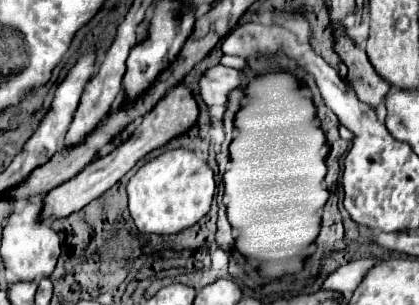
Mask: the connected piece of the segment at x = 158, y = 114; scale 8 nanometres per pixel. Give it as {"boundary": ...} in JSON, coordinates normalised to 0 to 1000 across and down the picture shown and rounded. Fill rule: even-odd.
{"boundary":[[[418,279],[418,285],[408,285],[394,305],[394,318],[317,416],[313,449],[294,475],[284,475],[284,489],[274,489],[255,515],[241,515],[227,534],[208,541],[179,580],[169,580],[150,607],[136,607],[131,620],[122,620],[122,633],[107,639],[98,718],[103,725],[112,725],[112,718],[150,718],[150,711],[165,711],[169,698],[184,698],[208,666],[217,666],[222,652],[232,652],[236,639],[246,639],[255,620],[265,620],[351,502],[360,502],[360,495],[399,475],[408,456],[418,456],[418,449],[446,436],[456,416],[465,416],[470,390],[475,390],[475,344],[470,344],[470,331],[461,318],[456,285],[446,285],[446,279]]]}

